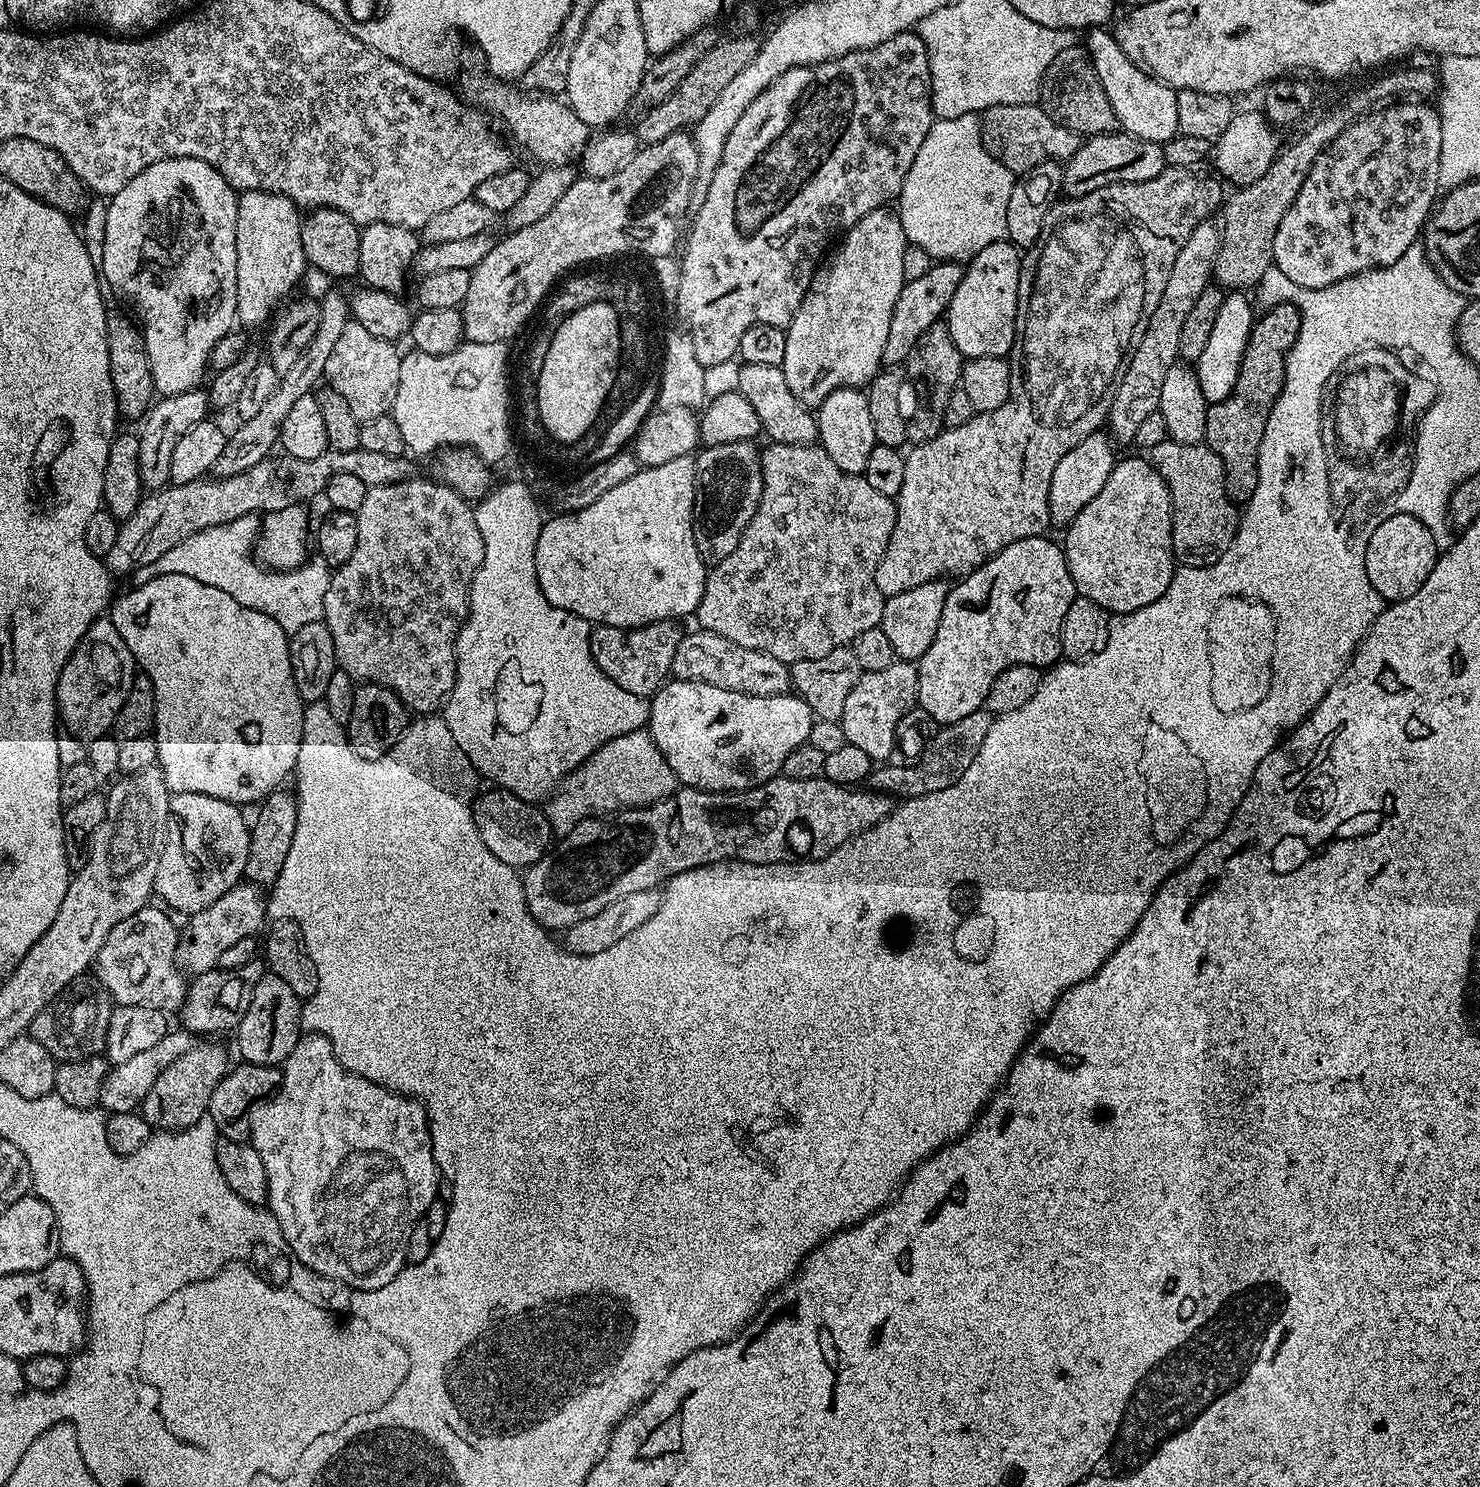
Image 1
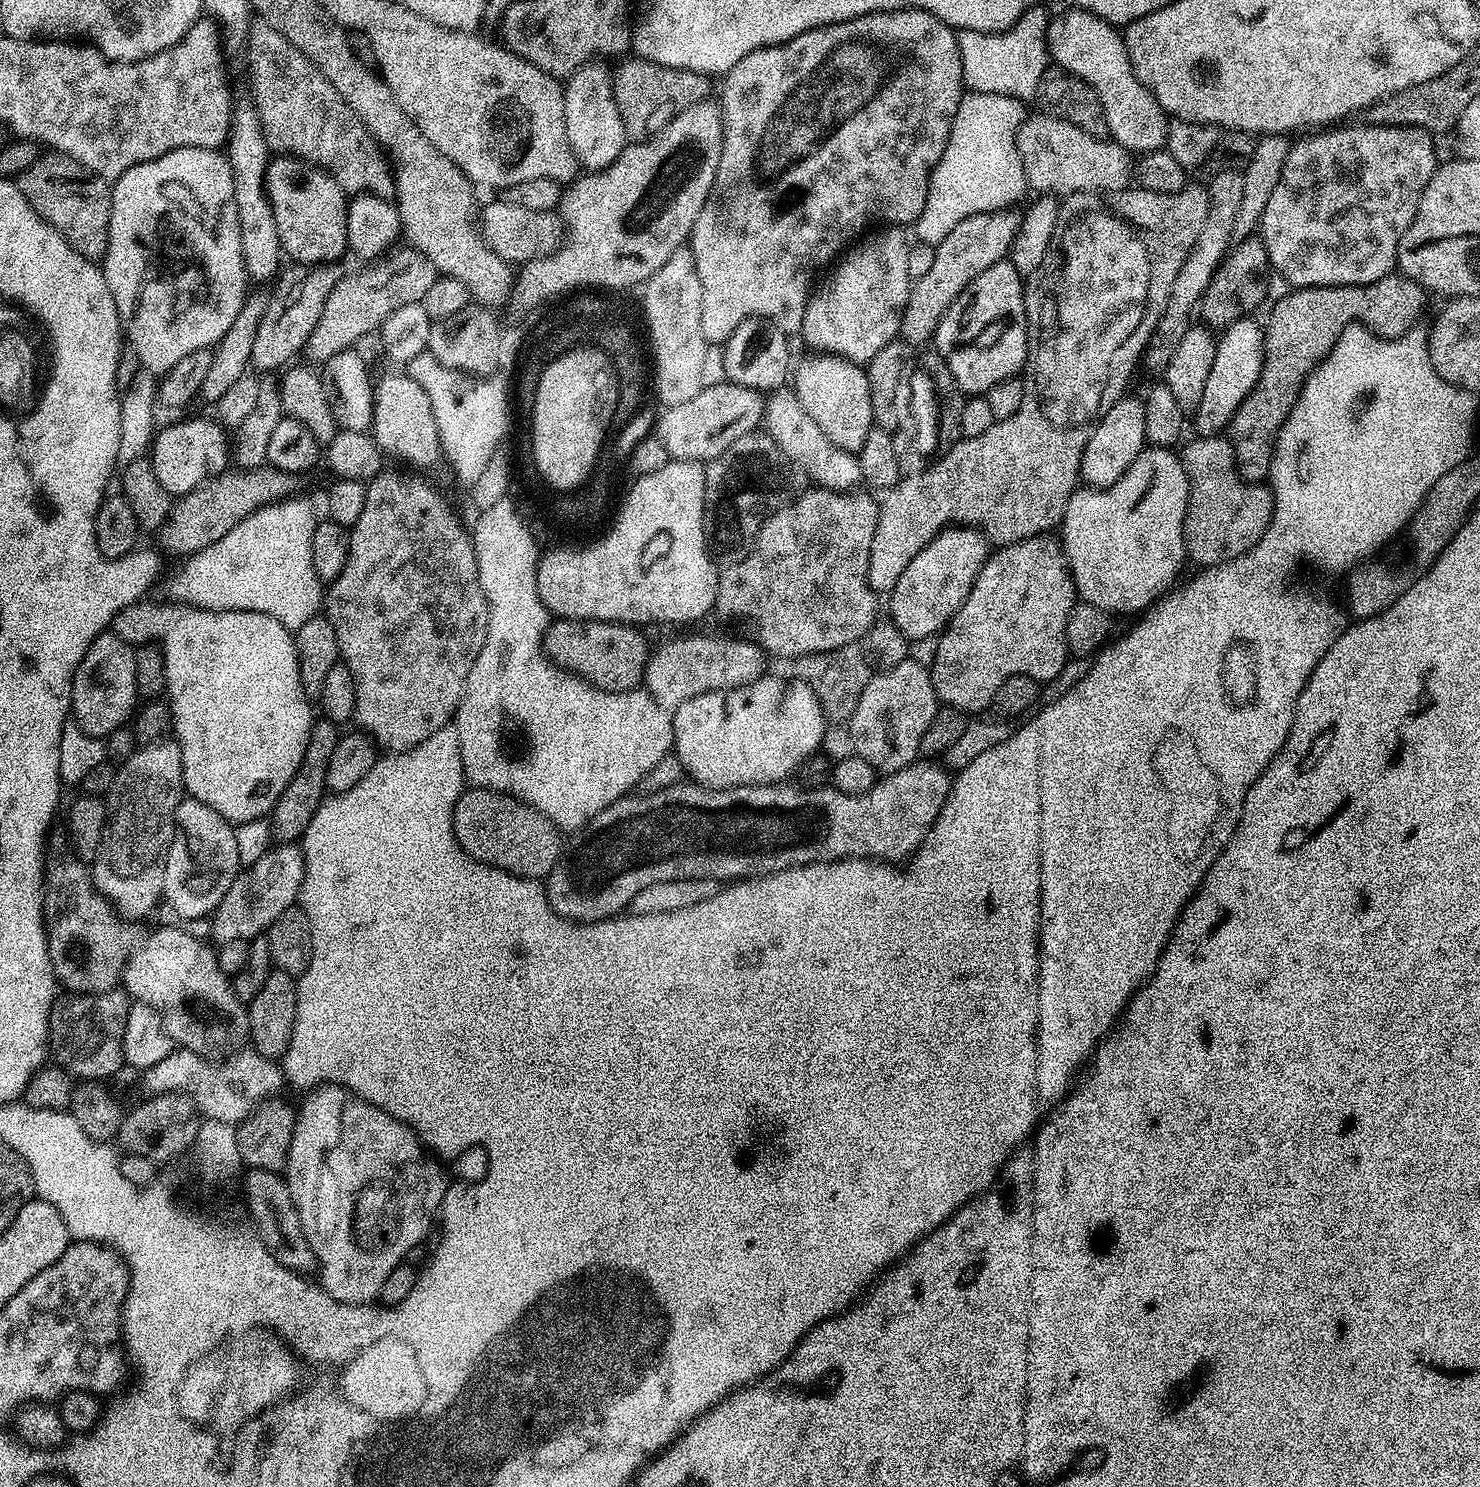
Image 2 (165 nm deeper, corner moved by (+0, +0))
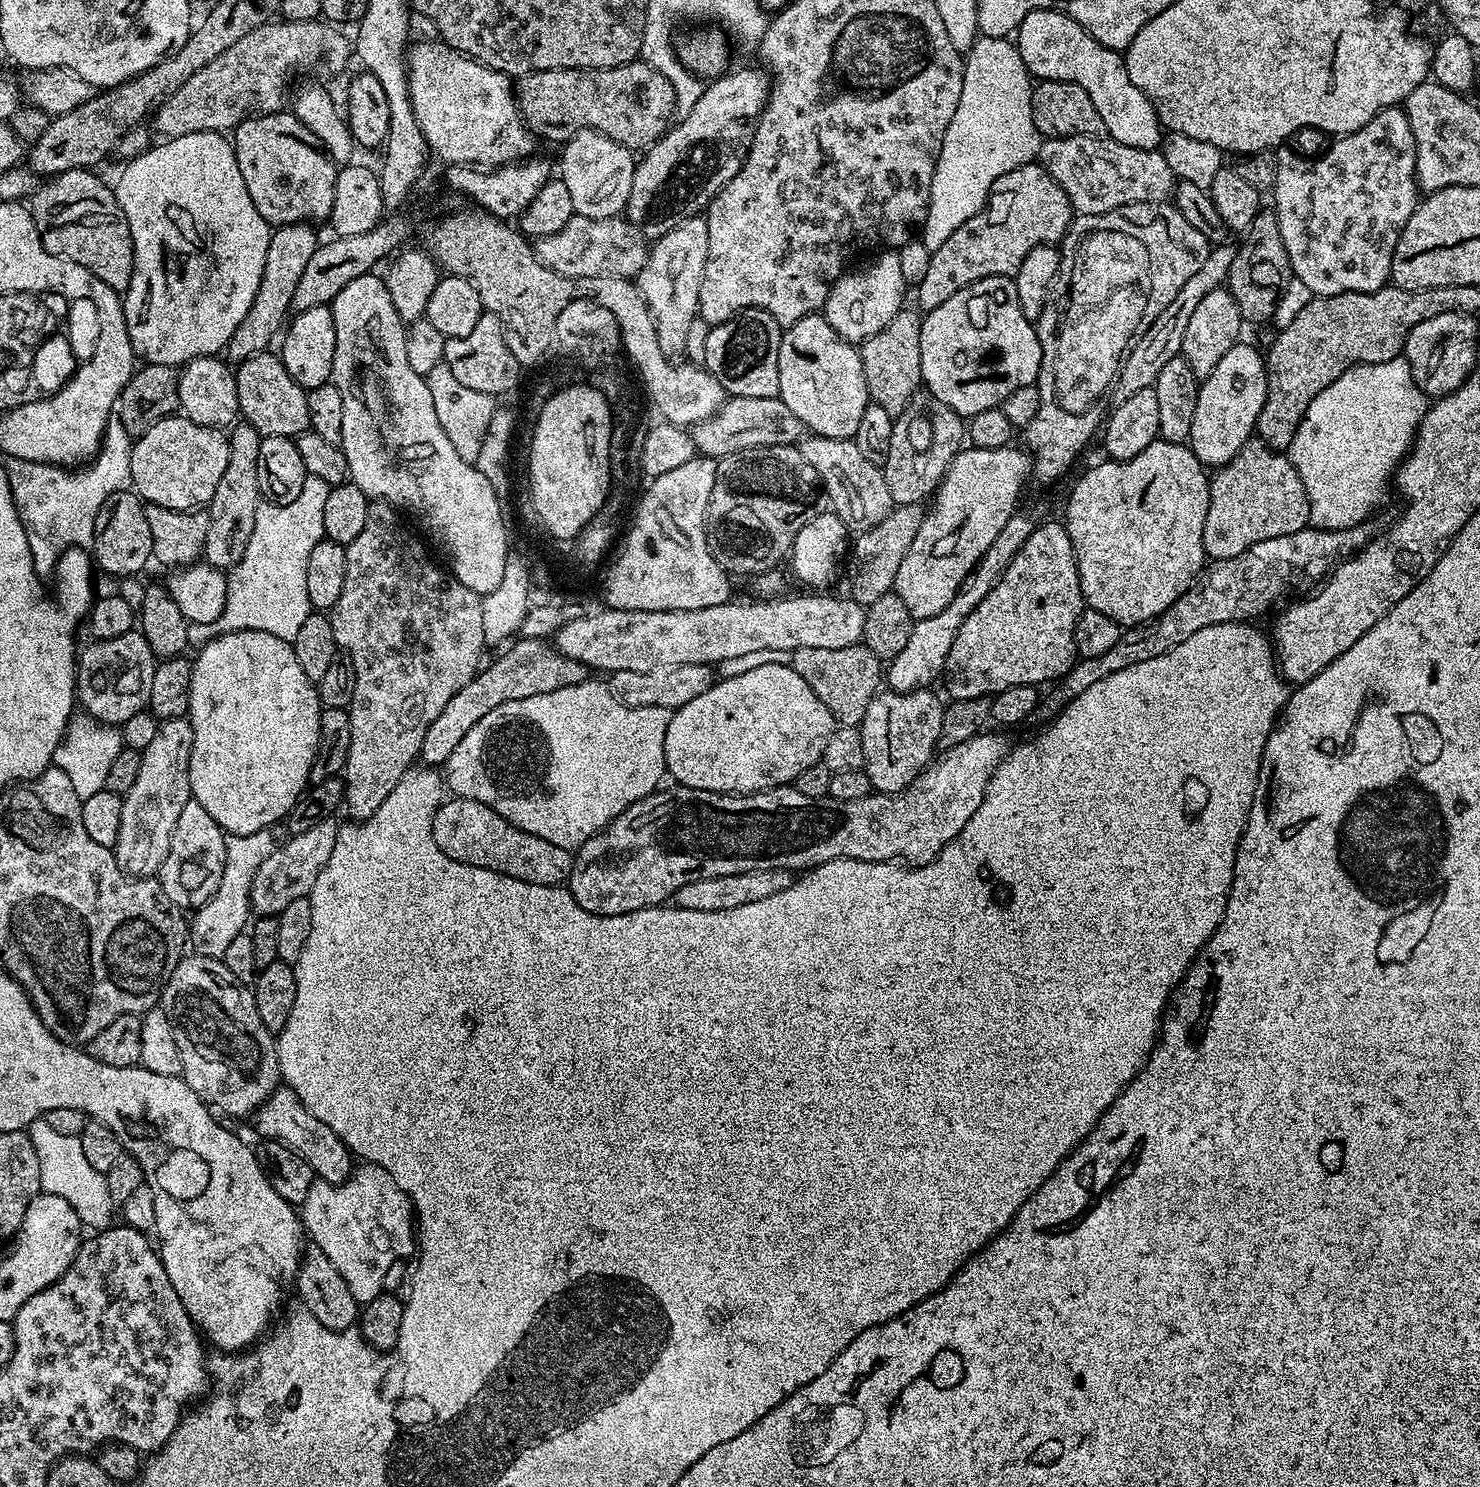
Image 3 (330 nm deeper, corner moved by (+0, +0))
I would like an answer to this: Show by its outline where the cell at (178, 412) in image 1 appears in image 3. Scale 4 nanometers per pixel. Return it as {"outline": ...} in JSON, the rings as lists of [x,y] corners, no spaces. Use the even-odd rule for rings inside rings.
{"outline":[[[305,222],[282,224],[273,231],[270,247],[266,250],[266,266],[262,266],[262,282],[258,286],[258,294],[254,294],[254,302],[250,310],[246,310],[246,318],[242,318],[238,330],[234,330],[228,343],[226,356],[229,361],[249,360],[254,354],[269,351],[273,347],[272,339],[281,333],[293,311],[294,290],[302,278],[302,273],[306,271],[310,254],[314,254],[318,247],[316,232],[312,228],[315,227]]]}

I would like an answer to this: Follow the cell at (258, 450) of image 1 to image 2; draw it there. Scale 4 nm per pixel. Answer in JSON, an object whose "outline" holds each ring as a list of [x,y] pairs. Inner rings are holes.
{"outline":[[[404,246],[401,252],[395,252],[364,267],[366,269],[362,272],[347,273],[340,278],[326,298],[318,325],[314,326],[307,340],[306,356],[318,364],[325,364],[334,354],[349,351],[358,340],[370,332],[375,333],[394,310],[423,301],[426,290],[430,290],[438,279],[434,262],[411,246]]]}

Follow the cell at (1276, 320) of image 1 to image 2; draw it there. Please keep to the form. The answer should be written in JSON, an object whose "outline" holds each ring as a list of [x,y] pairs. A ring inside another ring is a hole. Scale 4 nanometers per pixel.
{"outline":[[[1389,274],[1378,278],[1378,282],[1373,284],[1288,290],[1288,293],[1273,306],[1272,313],[1268,316],[1268,324],[1266,320],[1263,325],[1264,361],[1258,382],[1254,390],[1250,390],[1242,406],[1238,406],[1234,418],[1226,429],[1226,435],[1236,455],[1236,469],[1242,479],[1250,484],[1258,484],[1271,477],[1278,434],[1290,410],[1294,410],[1308,377],[1330,354],[1330,350],[1336,345],[1342,330],[1346,330],[1348,324],[1363,324],[1382,340],[1397,340],[1399,336],[1405,336],[1407,332],[1421,323],[1420,315],[1423,314],[1428,299],[1430,296],[1426,289],[1403,274]]]}

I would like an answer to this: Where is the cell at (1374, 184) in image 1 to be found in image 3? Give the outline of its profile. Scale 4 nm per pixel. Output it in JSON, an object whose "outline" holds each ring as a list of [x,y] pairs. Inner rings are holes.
{"outline":[[[1397,106],[1382,110],[1377,116],[1370,118],[1370,122],[1366,122],[1366,126],[1362,126],[1362,130],[1354,130],[1349,136],[1342,136],[1333,141],[1328,148],[1328,153],[1321,160],[1307,160],[1304,156],[1295,156],[1288,146],[1281,147],[1275,153],[1274,197],[1276,196],[1276,205],[1274,205],[1274,211],[1278,218],[1278,230],[1282,230],[1282,242],[1286,246],[1286,254],[1290,258],[1293,277],[1297,281],[1301,280],[1312,291],[1313,297],[1337,296],[1343,292],[1373,292],[1385,287],[1392,275],[1392,259],[1394,250],[1398,246],[1398,238],[1418,203],[1415,140],[1403,107]]]}

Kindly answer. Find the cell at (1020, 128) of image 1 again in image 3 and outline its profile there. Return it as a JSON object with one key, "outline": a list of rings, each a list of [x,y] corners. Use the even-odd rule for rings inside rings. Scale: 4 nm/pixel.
{"outline":[[[1053,136],[1041,143],[1038,160],[1082,216],[1106,214],[1138,202],[1164,202],[1174,192],[1174,177],[1163,151],[1122,146],[1111,138]]]}

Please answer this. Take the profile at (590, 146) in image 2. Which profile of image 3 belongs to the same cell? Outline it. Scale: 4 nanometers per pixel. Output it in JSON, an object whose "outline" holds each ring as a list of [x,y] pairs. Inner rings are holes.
{"outline":[[[584,128],[574,133],[563,148],[558,176],[564,181],[566,190],[570,190],[570,202],[574,202],[575,215],[595,220],[619,217],[628,207],[630,190],[634,186],[638,160],[633,149],[614,142],[614,138],[594,128]]]}

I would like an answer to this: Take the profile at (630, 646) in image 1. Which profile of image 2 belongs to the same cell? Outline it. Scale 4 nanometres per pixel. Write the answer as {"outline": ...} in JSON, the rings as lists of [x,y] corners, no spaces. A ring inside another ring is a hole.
{"outline":[[[553,619],[544,632],[544,655],[553,664],[607,692],[631,692],[641,687],[650,647],[639,627],[609,620]]]}

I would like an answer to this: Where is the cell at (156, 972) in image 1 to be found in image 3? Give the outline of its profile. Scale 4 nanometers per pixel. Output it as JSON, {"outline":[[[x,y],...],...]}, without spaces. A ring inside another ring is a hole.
{"outline":[[[195,954],[181,958],[164,987],[162,1007],[170,1018],[170,1026],[174,1026],[178,1054],[182,1054],[182,1079],[188,1083],[190,1090],[200,1095],[205,1104],[216,1110],[221,1108],[228,1116],[251,1117],[257,1108],[267,1102],[273,1090],[281,1087],[277,1037],[262,1026],[262,1018],[258,1015],[258,1006],[251,991],[239,984],[230,970],[226,970],[223,959]]]}

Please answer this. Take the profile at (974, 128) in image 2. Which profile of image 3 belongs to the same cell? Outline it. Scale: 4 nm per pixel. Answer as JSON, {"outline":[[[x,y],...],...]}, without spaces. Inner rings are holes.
{"outline":[[[977,35],[976,41],[966,53],[962,98],[958,98],[958,110],[954,110],[954,118],[950,118],[950,126],[942,138],[942,150],[938,154],[930,186],[928,213],[922,225],[922,239],[931,252],[938,250],[938,246],[942,246],[942,242],[946,242],[946,238],[950,238],[950,234],[954,234],[954,230],[962,226],[962,222],[970,222],[974,214],[984,209],[1002,174],[1010,174],[1010,170],[1018,170],[1018,166],[1033,163],[1039,157],[1042,137],[1034,126],[1033,87],[1033,77],[1011,39]]]}

